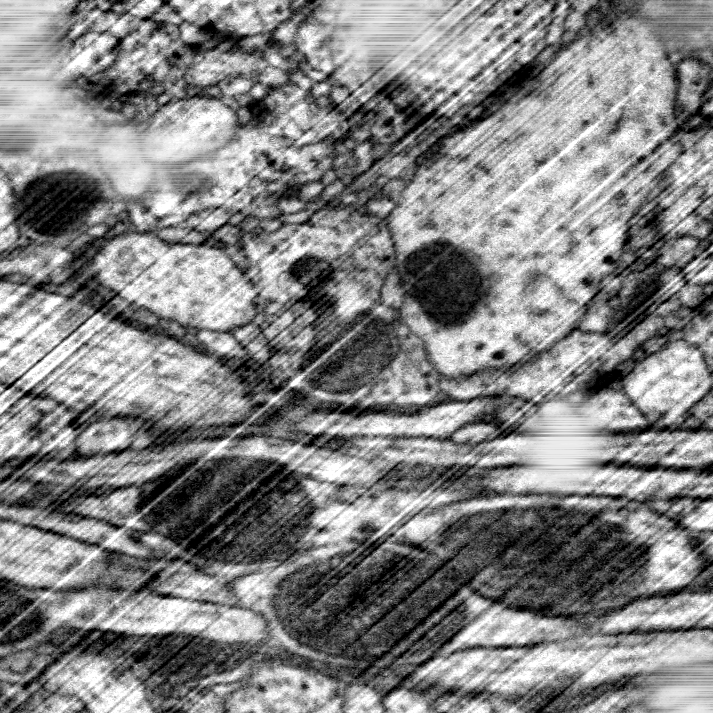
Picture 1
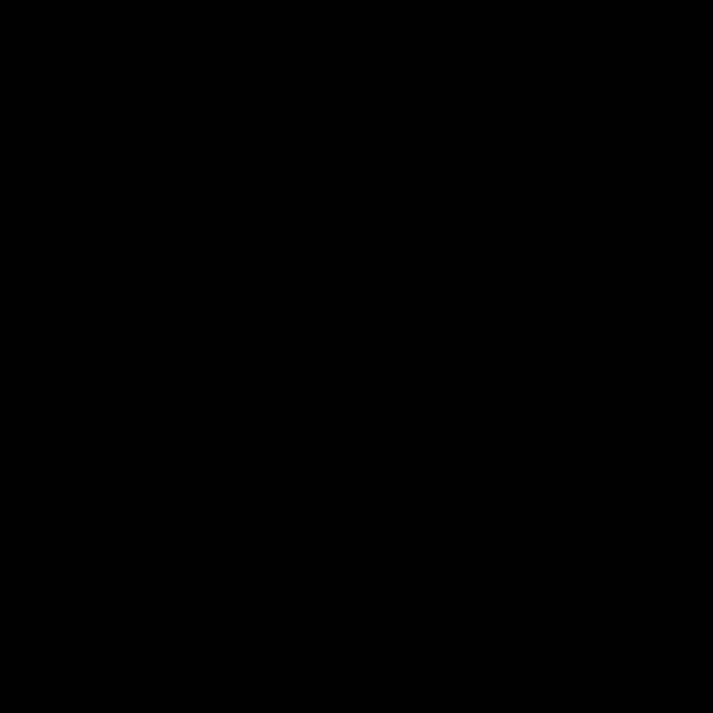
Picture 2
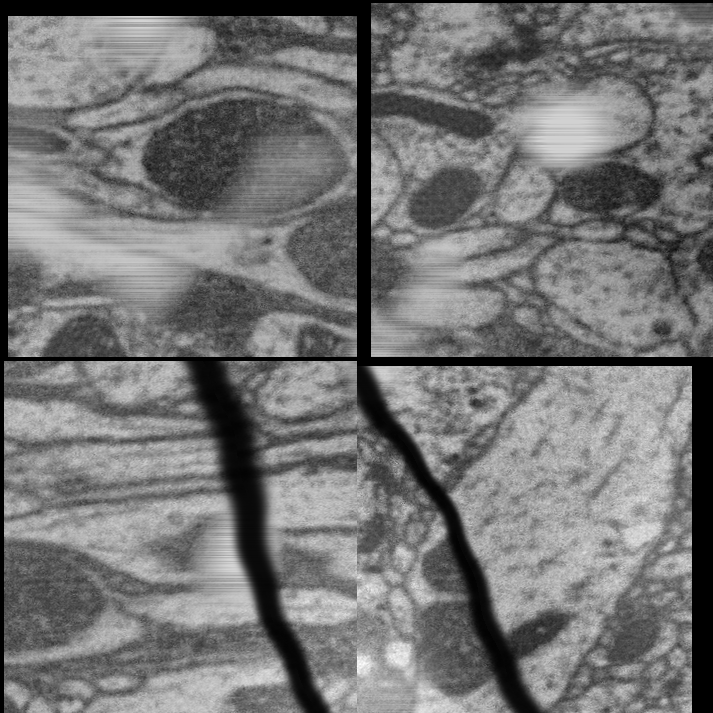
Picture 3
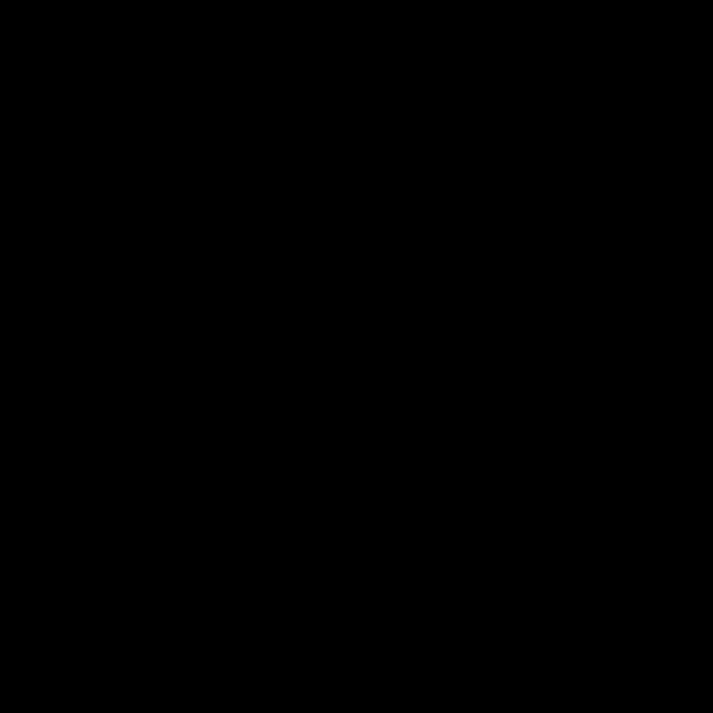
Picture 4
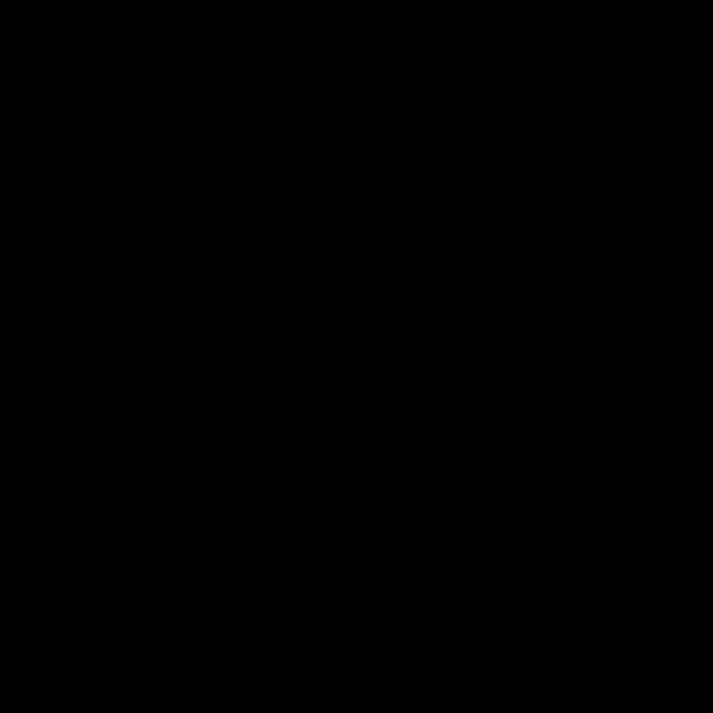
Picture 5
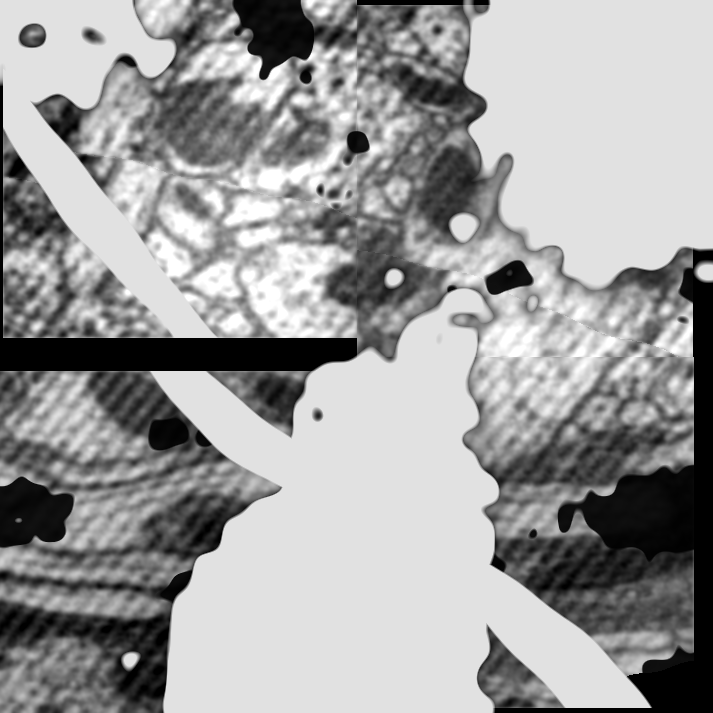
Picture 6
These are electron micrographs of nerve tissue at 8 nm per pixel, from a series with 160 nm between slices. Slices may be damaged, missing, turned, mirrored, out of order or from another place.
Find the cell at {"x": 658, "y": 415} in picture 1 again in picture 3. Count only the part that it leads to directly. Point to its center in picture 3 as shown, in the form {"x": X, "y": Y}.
{"x": 316, "y": 383}

